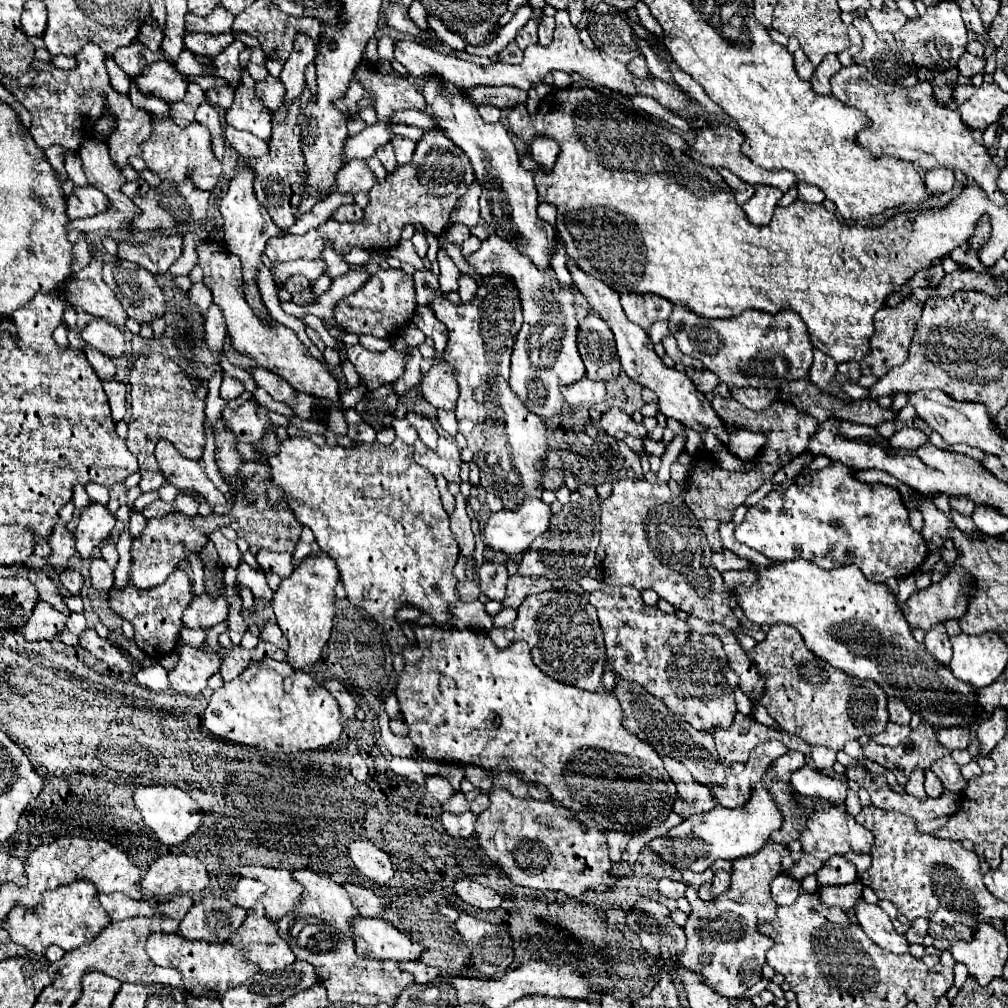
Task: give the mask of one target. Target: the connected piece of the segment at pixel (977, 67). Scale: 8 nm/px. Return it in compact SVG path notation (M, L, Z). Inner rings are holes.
M966 52L966 54L960 58L960 62L958 62L960 74L964 74L964 76L984 74L984 66L986 66L986 58L984 58L984 56L970 54L970 52Z

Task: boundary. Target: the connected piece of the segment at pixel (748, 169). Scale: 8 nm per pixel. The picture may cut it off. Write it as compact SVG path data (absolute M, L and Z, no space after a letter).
M714 124L712 128L702 128L698 132L698 140L694 144L690 144L690 156L698 162L702 162L704 166L710 168L728 168L730 172L734 172L738 178L742 178L748 184L766 184L766 186L774 186L780 188L782 192L788 192L790 188L796 186L798 178L792 176L792 172L764 172L760 168L756 168L752 164L752 160L748 160L748 156L744 156L744 152L740 150L744 144L744 132L740 132L736 126L726 126L726 124Z

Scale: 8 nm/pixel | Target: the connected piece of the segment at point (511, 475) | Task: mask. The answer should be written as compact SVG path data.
M502 274L484 276L476 284L478 284L478 294L472 302L453 304L437 292L429 307L436 314L436 318L448 326L448 346L444 352L444 360L456 370L456 380L460 386L460 396L456 402L456 418L460 426L458 430L466 438L468 448L474 452L474 462L480 468L480 486L486 492L494 492L504 502L504 508L518 508L524 502L524 498L528 496L540 498L542 494L540 462L548 448L548 442L546 442L548 430L544 420L540 420L538 416L530 414L524 408L524 404L518 400L518 396L512 392L508 384L512 344L514 344L516 332L522 326L522 304L520 304L518 288L508 276L502 276Z

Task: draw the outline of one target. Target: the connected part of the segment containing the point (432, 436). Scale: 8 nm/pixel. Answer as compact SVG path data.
M408 412L406 414L406 420L418 430L418 436L420 436L420 440L432 450L432 448L436 448L436 440L438 440L438 432L436 432L436 428L434 428L434 424L432 424L432 420L430 418L426 418L426 416L418 416L418 414L412 414L412 412Z

